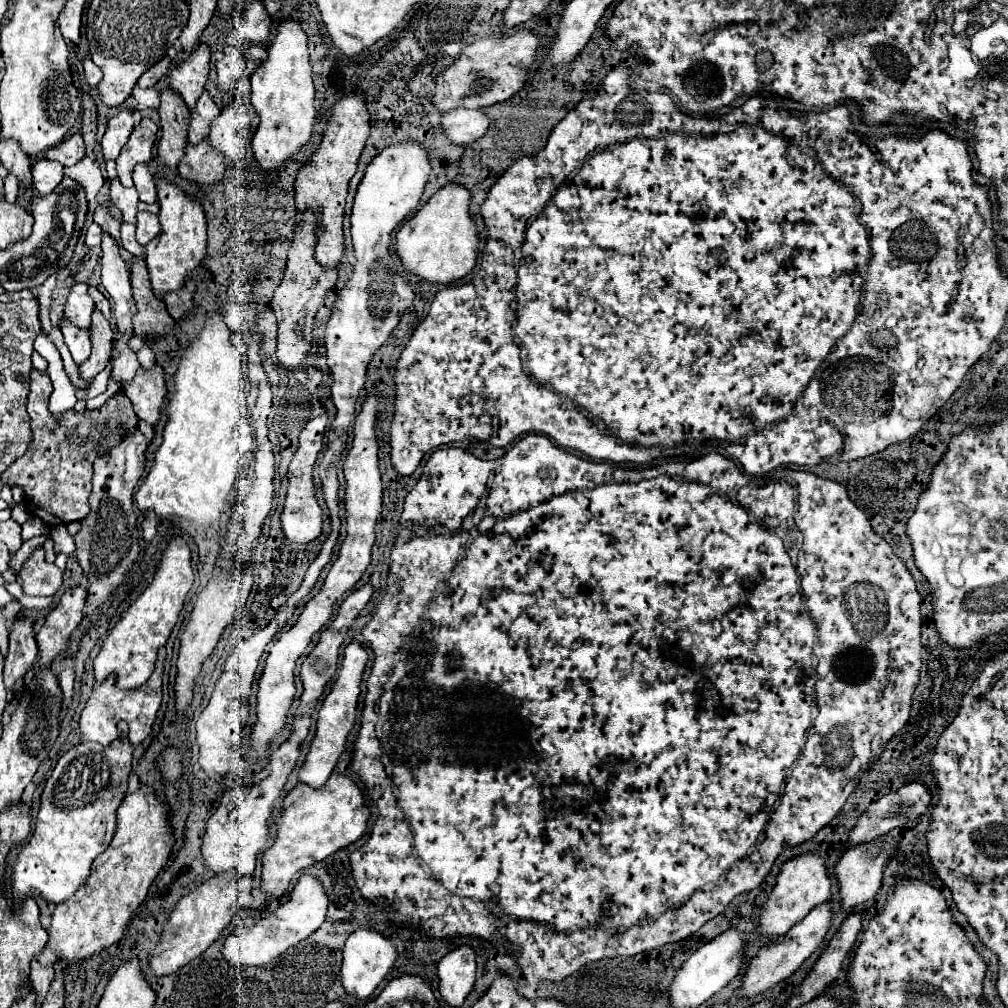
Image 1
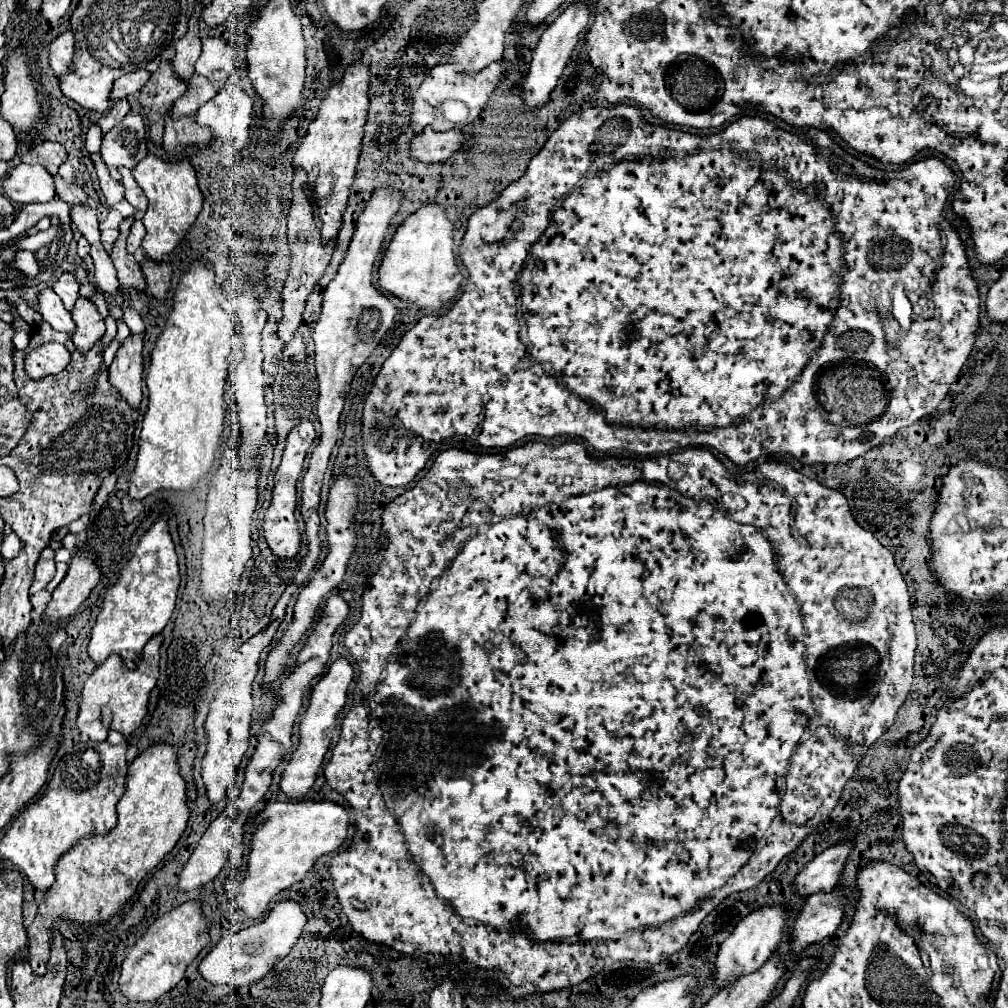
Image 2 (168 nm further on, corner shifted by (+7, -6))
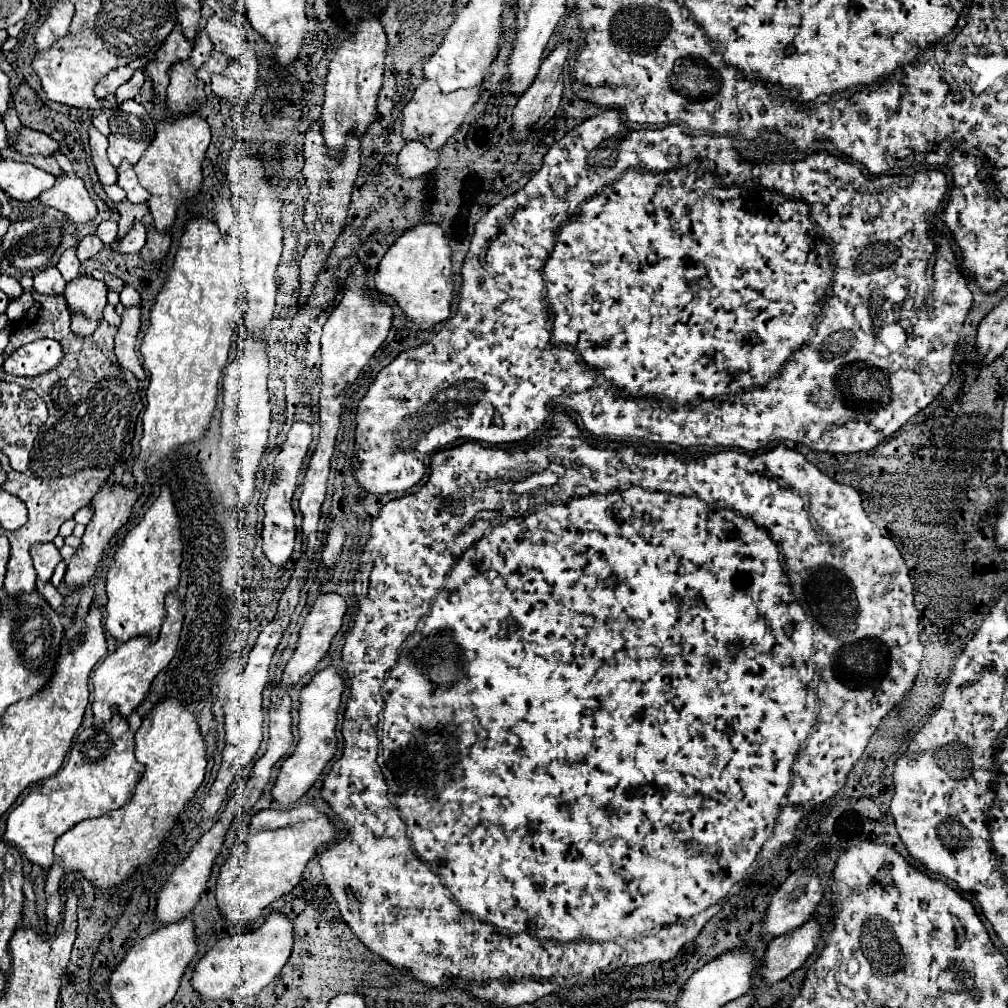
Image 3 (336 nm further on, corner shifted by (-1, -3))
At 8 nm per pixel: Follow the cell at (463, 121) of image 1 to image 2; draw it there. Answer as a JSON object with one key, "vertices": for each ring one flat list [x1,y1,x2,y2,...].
{"vertices":[[430,127,424,133,416,135,410,141,410,157,422,163,444,163,462,147,462,131,432,131]]}

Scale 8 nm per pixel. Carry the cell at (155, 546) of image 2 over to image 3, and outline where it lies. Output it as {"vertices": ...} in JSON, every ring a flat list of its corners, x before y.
{"vertices":[[164,486,162,494,144,514,142,522,124,538,124,544,116,552,116,560,108,570,106,630,118,642,128,642,136,636,146,636,150,638,150,642,156,642,164,618,164,600,168,594,174,594,178,590,180,562,180,520,172,502,172,494]]}

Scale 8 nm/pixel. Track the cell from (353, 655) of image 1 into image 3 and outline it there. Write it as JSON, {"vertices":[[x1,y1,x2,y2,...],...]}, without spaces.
{"vertices":[[328,666,302,688,300,692,300,742,296,746,296,752,284,760,278,778,272,788,274,800,278,800,284,808,298,802,318,780,324,766,334,758,336,754,336,722,338,722,338,708,342,704,342,692,344,692,344,678,334,666]]}

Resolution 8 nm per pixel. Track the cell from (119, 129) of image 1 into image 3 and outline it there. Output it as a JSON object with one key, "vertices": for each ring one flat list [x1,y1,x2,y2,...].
{"vertices":[[136,70,136,76,134,76,132,80,128,80,128,84,122,84,122,86,118,88,118,92,116,92,116,102,118,102,118,106,120,106,124,100,128,100,128,98,136,98,138,92,140,92,140,88,142,88,142,84,144,84,144,72,142,72,142,70]]}

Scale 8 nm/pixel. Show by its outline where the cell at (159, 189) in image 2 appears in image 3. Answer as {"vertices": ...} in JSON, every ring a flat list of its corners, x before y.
{"vertices":[[198,114,182,116,182,118,166,118,158,122,152,144,148,146,140,162,134,166,140,184,152,194,148,206,154,218,154,228,158,232,166,232,168,228,172,228,178,210,198,196,204,180,202,162,208,142,210,142,210,128,204,122,204,118,200,118]]}

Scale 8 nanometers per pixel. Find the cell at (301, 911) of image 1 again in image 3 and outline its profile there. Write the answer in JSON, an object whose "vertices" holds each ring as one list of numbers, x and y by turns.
{"vertices":[[272,912,266,922,246,934,234,934,218,940,194,968,192,986,210,1000,240,1000,258,994,268,986,288,962,294,946,294,922,282,912]]}

